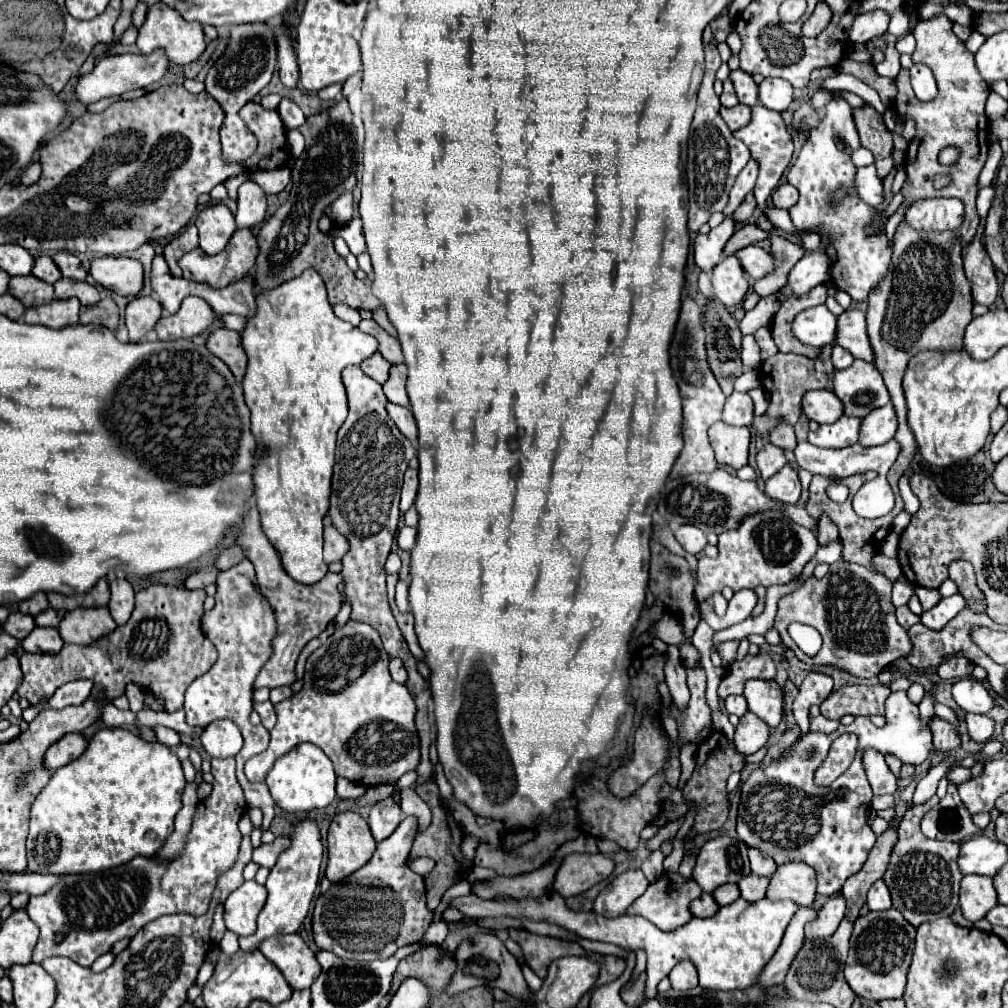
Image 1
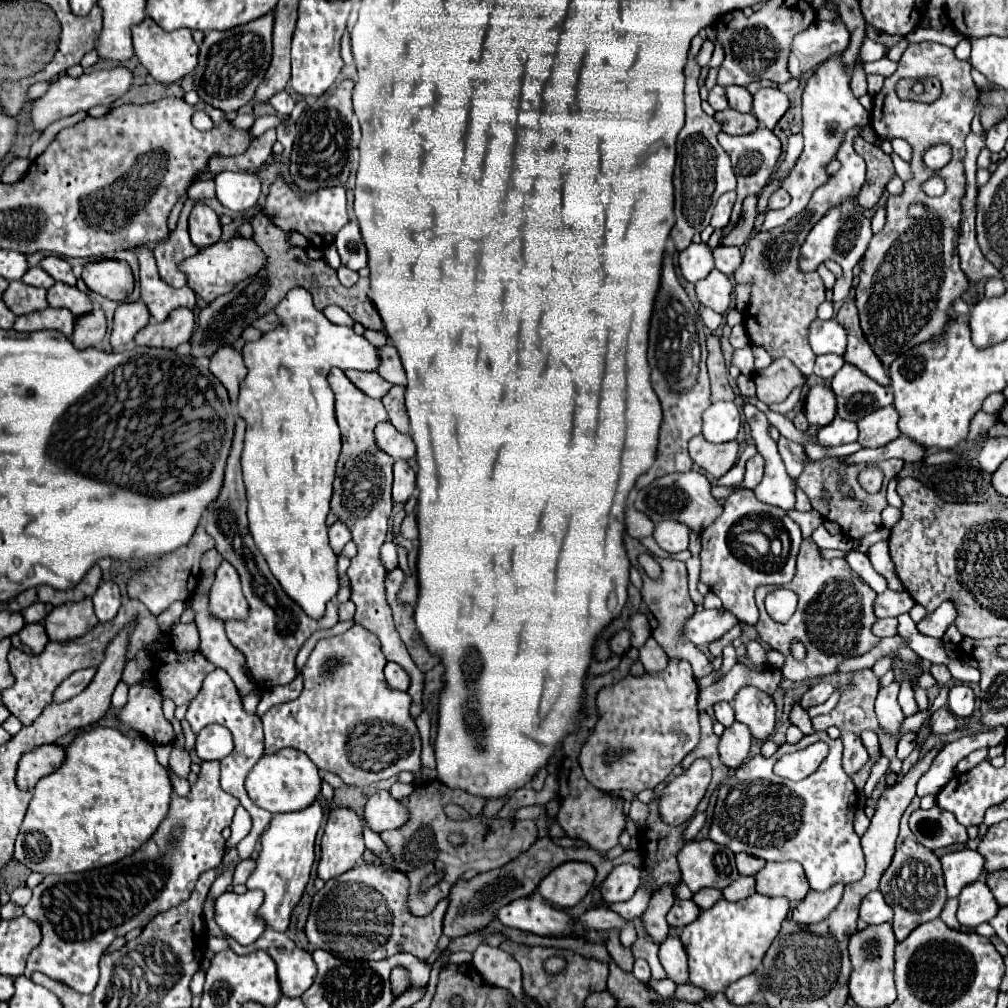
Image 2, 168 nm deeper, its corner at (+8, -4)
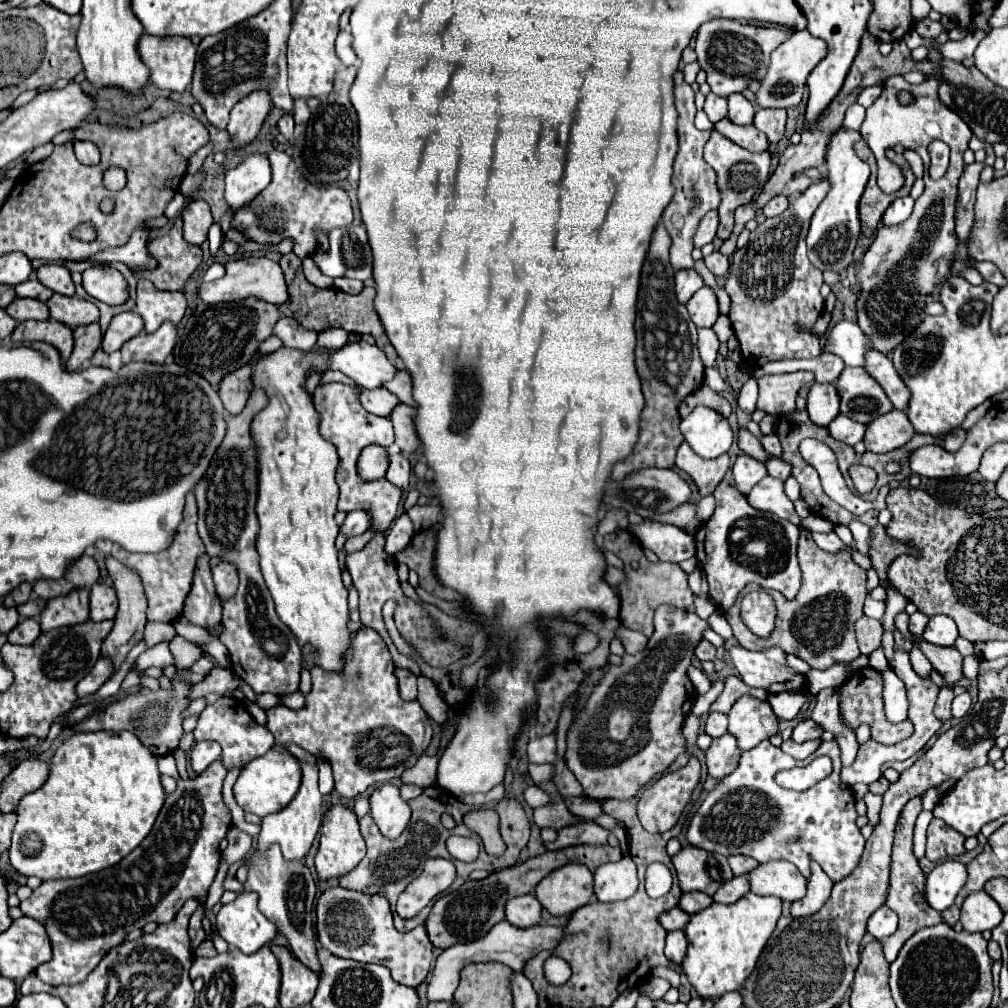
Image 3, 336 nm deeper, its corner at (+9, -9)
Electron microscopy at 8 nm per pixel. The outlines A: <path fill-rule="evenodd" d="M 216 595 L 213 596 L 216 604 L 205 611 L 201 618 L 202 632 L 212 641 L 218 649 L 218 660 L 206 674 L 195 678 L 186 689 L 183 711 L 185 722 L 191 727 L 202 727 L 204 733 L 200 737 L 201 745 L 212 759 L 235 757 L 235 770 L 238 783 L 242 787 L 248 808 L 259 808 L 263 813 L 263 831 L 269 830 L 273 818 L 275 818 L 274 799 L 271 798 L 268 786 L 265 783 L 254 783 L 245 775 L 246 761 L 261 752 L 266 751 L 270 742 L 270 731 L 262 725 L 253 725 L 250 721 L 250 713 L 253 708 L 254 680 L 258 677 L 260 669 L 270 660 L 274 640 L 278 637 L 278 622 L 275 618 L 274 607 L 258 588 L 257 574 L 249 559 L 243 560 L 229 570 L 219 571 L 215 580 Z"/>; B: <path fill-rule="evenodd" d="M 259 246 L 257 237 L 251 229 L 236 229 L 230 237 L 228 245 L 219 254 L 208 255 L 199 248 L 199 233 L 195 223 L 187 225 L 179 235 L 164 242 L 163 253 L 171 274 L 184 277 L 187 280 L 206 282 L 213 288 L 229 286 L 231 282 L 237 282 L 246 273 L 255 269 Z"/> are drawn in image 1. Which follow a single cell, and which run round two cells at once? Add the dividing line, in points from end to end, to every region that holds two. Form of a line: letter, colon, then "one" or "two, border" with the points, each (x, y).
A: two, border (204, 729), (215, 719), (229, 719), (242, 736), (242, 745), (235, 757)
B: two, border (198, 247), (188, 251), (178, 261), (183, 276)

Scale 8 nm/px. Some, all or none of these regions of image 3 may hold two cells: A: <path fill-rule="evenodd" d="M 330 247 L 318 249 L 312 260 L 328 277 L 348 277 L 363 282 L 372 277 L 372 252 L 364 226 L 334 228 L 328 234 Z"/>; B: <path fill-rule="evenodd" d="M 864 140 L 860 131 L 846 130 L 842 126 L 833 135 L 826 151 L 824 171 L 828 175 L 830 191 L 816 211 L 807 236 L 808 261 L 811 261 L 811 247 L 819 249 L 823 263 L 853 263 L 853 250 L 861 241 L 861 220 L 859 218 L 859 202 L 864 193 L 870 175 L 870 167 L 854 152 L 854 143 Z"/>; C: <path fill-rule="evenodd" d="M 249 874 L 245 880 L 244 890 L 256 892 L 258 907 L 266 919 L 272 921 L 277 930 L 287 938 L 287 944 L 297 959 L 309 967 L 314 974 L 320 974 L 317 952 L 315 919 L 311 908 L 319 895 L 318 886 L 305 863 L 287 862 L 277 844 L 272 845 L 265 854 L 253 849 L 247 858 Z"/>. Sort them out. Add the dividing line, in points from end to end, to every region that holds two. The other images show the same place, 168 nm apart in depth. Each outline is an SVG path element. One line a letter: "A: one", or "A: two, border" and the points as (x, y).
A: one
B: one
C: one

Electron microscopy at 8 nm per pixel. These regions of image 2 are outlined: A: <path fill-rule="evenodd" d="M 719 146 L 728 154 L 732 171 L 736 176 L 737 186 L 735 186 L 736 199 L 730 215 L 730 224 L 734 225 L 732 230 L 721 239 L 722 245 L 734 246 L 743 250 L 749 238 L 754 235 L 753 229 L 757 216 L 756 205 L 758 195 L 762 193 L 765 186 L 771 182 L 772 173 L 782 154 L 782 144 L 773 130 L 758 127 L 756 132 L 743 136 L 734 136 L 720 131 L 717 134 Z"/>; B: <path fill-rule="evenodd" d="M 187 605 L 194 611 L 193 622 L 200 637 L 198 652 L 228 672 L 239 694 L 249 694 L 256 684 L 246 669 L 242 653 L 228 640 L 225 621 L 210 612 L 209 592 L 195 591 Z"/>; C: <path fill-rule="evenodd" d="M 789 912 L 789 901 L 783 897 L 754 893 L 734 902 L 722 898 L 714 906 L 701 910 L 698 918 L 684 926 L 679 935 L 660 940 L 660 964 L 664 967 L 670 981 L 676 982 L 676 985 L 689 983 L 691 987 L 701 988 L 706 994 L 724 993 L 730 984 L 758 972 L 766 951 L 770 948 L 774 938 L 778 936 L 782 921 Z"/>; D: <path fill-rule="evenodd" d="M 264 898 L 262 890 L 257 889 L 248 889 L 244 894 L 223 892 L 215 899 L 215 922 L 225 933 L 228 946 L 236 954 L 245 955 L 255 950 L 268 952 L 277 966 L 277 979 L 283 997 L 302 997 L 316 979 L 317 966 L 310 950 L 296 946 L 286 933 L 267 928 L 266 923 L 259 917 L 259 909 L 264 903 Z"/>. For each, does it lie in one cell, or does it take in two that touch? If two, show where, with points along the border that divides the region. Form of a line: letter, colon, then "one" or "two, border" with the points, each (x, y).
A: two, border (757, 195), (748, 195), (742, 201), (739, 218), (734, 225)
B: one
C: two, border (679, 934), (680, 941), (687, 955), (687, 979), (689, 982)
D: two, border (267, 928), (247, 945), (241, 945), (229, 934), (225, 934)

